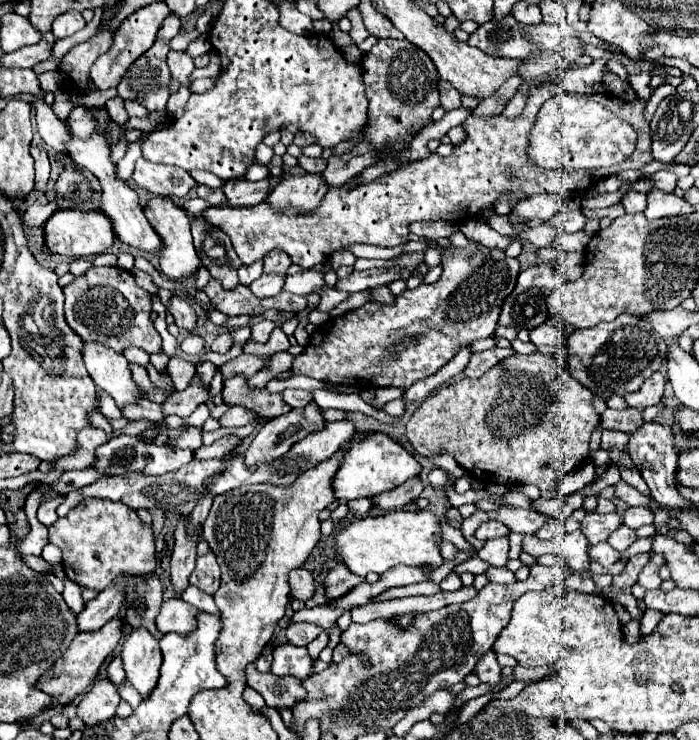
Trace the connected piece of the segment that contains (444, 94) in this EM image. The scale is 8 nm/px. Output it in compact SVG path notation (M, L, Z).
M439 80L439 94L441 94L441 106L445 108L445 112L461 108L461 94L445 80L443 82Z

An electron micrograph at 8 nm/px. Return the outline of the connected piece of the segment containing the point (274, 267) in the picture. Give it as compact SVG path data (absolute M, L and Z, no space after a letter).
M269 252L263 260L263 272L279 272L279 276L287 276L287 268L291 266L291 258L283 252Z

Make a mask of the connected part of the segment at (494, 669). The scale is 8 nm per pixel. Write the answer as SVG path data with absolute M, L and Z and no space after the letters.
M485 652L481 658L479 658L479 664L475 668L477 676L481 678L481 682L489 682L489 684L497 684L501 680L501 666L495 658L495 652Z

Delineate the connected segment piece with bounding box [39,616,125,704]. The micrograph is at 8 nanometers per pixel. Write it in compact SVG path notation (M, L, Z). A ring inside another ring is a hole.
M115 616L111 618L101 630L95 632L79 632L71 646L63 652L63 656L55 662L55 666L51 668L51 672L47 672L41 680L39 680L39 688L47 694L51 694L55 698L55 704L67 704L73 702L79 694L87 692L91 688L91 684L97 678L97 672L101 668L101 664L105 662L105 658L109 654L113 654L115 646L119 644L119 640L123 638L123 628L125 628L125 620L123 616Z

